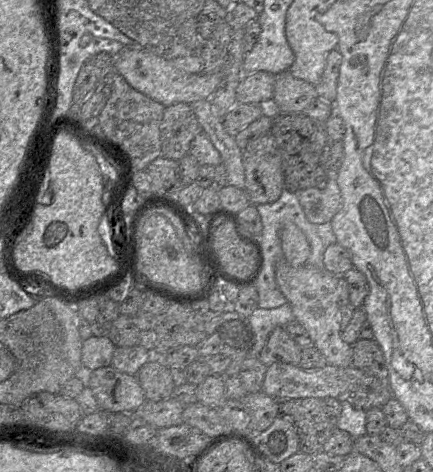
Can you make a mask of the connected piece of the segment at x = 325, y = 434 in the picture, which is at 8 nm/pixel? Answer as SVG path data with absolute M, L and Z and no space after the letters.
M318 398L279 401L280 415L289 418L298 432L300 451L315 456L337 430L337 416Z

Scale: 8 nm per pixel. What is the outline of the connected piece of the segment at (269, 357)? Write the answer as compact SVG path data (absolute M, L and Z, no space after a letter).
M276 327L270 333L258 358L266 366L274 363L300 365L302 348L287 333L285 327Z

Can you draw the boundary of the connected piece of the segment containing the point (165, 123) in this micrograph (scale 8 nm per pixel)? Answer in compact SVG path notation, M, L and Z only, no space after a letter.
M177 103L165 107L160 133L162 156L179 161L189 154L191 142L202 133L191 104Z

